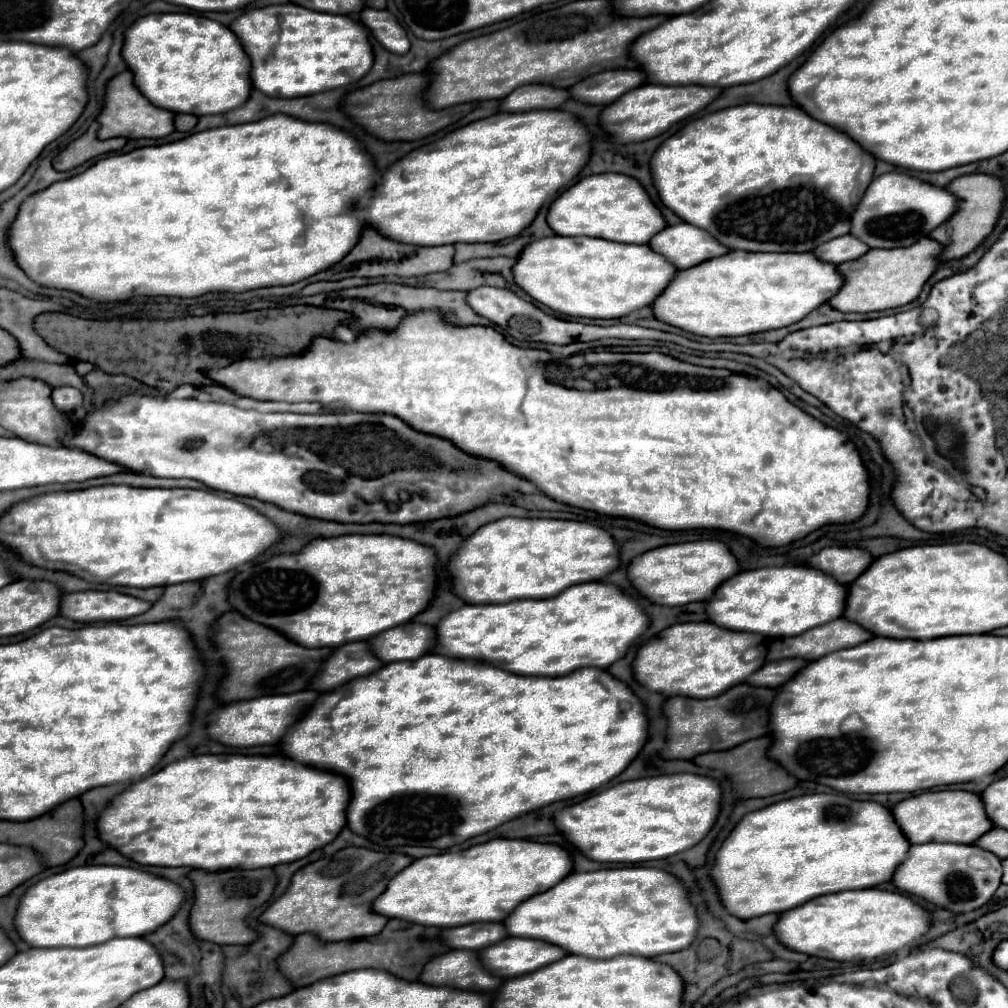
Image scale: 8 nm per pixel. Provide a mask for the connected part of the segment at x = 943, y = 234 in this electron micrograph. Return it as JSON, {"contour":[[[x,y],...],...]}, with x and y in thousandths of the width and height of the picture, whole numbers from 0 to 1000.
{"contour":[[[954,174],[954,176],[946,178],[944,182],[940,182],[938,189],[948,193],[950,207],[948,207],[948,211],[937,223],[929,225],[921,233],[923,237],[935,241],[935,245],[937,245],[937,249],[931,253],[933,259],[942,259],[942,257],[956,255],[966,245],[970,245],[980,235],[984,225],[988,223],[992,207],[994,207],[994,199],[996,199],[994,180],[984,176],[984,174]]]}

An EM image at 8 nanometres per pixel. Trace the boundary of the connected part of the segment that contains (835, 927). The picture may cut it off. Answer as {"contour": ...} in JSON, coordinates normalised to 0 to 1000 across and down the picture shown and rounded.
{"contour":[[[853,882],[853,884],[833,884],[833,886],[825,886],[825,888],[813,888],[790,902],[778,904],[768,918],[768,928],[770,928],[772,936],[776,936],[778,939],[782,939],[786,943],[800,945],[806,949],[815,949],[815,951],[843,953],[849,949],[851,951],[879,949],[879,947],[887,945],[889,941],[903,938],[921,920],[923,920],[923,908],[897,886],[875,884],[875,882]]]}

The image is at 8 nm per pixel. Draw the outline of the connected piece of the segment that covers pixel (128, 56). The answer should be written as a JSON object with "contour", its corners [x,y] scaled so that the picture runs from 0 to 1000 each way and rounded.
{"contour":[[[149,13],[137,17],[123,33],[121,59],[135,76],[135,88],[139,88],[155,106],[171,112],[188,112],[194,116],[226,112],[238,106],[250,88],[246,55],[236,37],[224,25],[190,13]]]}

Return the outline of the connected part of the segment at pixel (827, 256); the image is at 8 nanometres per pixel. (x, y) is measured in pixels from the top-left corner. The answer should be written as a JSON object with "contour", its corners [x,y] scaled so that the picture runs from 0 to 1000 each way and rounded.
{"contour":[[[837,233],[837,235],[829,235],[817,243],[812,243],[806,251],[810,255],[813,255],[813,259],[817,259],[817,261],[833,263],[833,261],[855,255],[859,249],[861,249],[861,243],[857,243],[855,239],[851,239],[845,233]]]}

